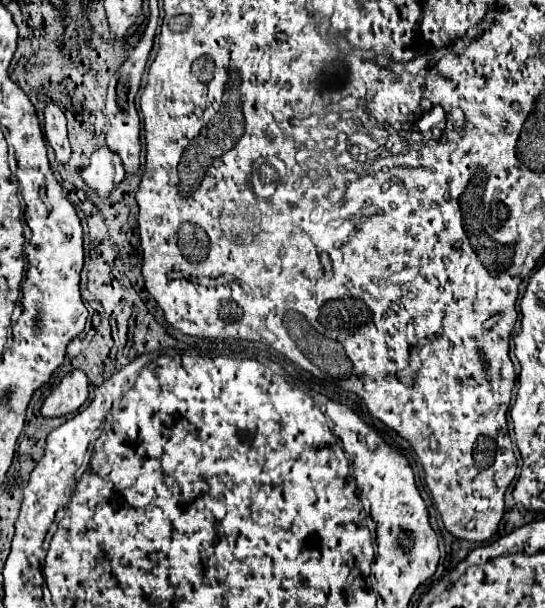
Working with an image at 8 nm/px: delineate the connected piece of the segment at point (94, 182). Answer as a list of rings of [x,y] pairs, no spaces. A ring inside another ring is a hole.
[[[107,145],[95,149],[91,155],[91,165],[83,169],[81,177],[97,195],[109,195],[115,185],[125,179],[125,169],[121,165],[121,157],[113,153]]]

